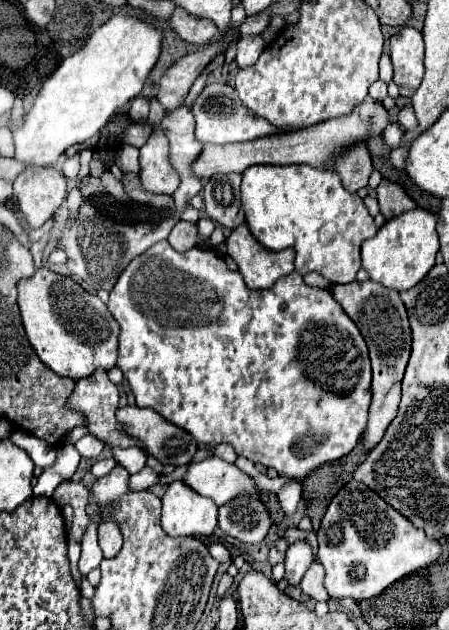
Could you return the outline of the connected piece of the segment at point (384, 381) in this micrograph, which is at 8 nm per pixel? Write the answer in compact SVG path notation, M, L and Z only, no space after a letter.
M367 280L363 284L359 284L359 282L333 284L329 288L329 292L333 292L335 300L339 300L343 310L357 324L357 328L361 330L361 334L369 346L369 358L371 358L371 366L373 366L373 382L371 382L373 402L369 408L369 422L367 422L367 428L363 434L363 442L367 448L373 448L383 438L383 432L395 418L395 412L399 406L401 380L403 380L403 372L407 366L407 356L411 352L411 330L409 330L407 312L399 298L399 292L391 292L389 288L371 284L371 280Z

